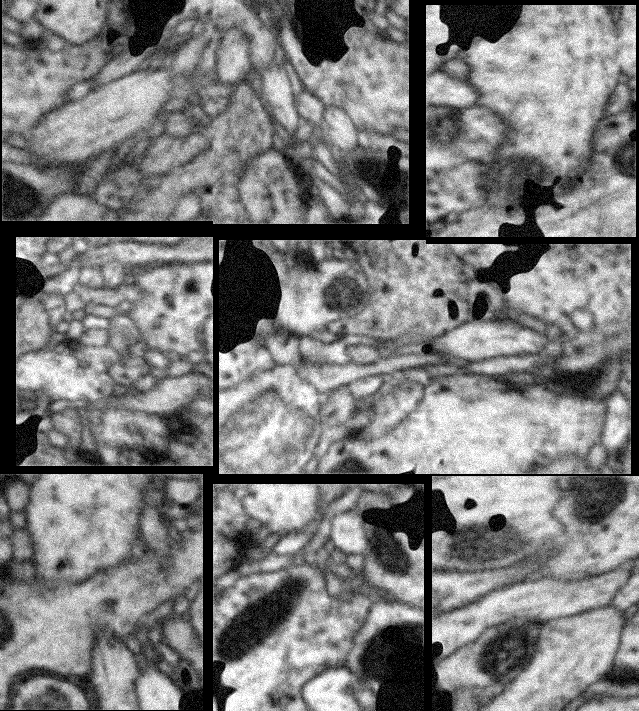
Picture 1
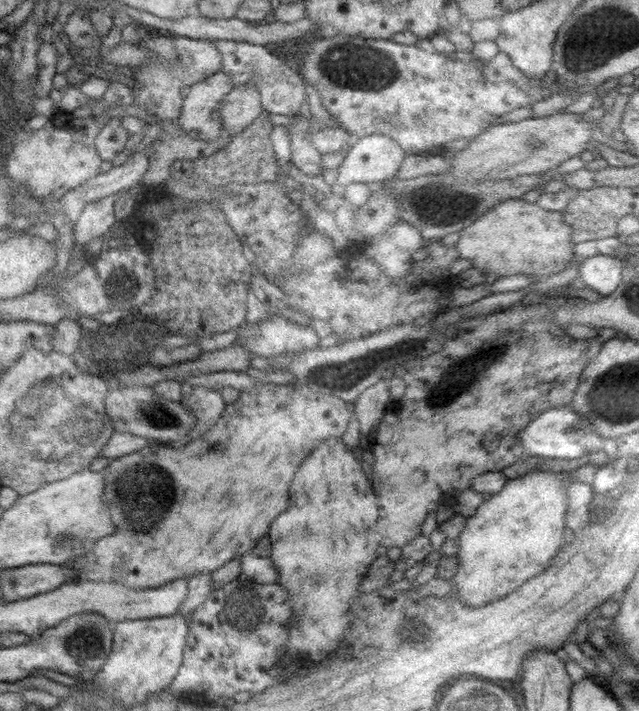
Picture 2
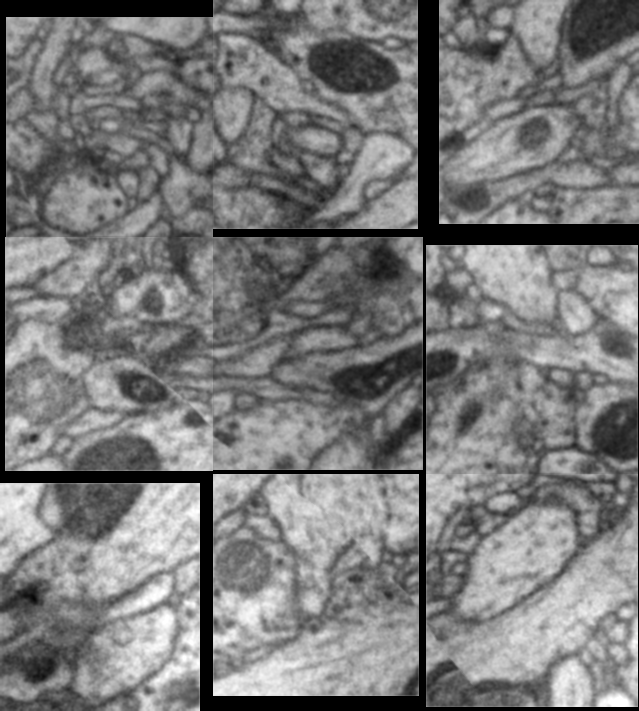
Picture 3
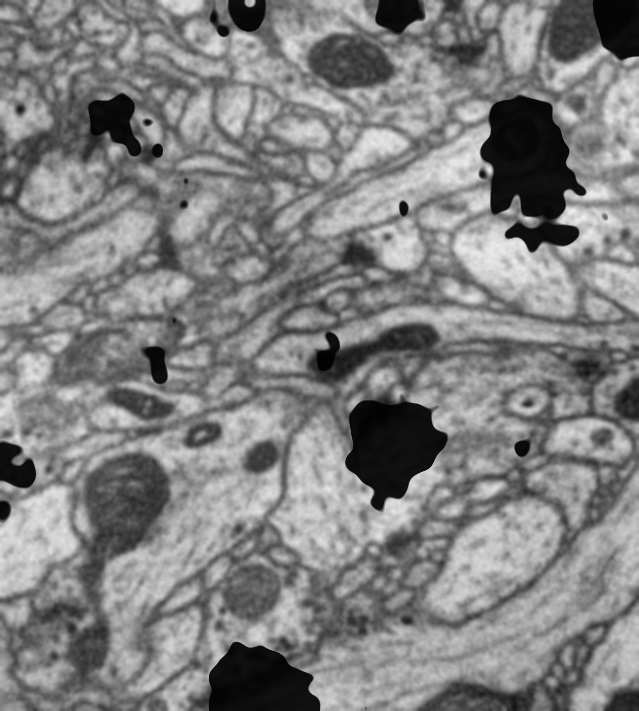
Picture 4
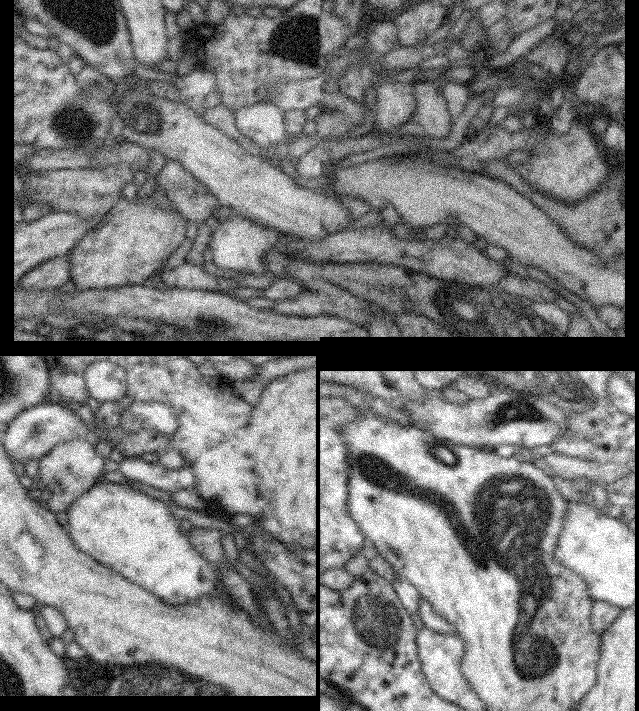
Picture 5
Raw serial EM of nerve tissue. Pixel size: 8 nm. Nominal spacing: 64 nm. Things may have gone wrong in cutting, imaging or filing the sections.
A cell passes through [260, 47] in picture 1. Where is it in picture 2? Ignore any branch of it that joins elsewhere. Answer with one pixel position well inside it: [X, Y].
[249, 63]

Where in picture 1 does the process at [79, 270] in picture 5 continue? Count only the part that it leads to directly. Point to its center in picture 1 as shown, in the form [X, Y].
[280, 494]

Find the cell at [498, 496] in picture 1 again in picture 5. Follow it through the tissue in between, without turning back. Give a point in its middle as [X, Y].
[601, 549]

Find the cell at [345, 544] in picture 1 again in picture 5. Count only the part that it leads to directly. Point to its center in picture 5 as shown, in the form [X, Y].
[53, 272]

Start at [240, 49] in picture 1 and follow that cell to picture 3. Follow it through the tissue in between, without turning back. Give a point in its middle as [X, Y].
[233, 107]

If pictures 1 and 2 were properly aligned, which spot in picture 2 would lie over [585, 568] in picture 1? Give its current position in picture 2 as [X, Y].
[147, 571]

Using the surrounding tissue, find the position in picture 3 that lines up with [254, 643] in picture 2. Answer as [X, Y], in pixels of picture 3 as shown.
[257, 600]

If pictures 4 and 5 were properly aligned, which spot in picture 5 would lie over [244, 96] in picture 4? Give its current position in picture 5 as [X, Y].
[379, 84]

